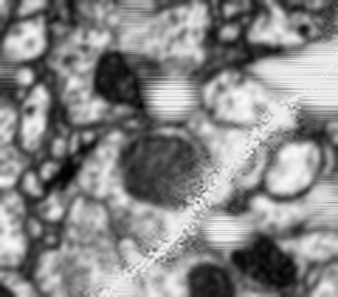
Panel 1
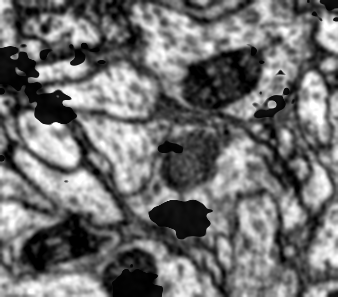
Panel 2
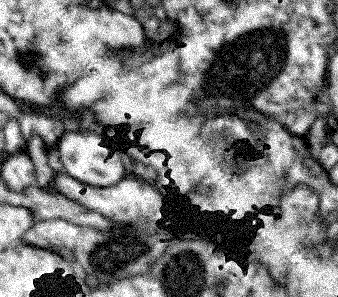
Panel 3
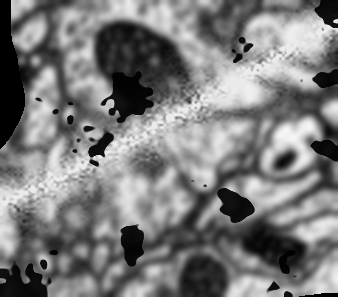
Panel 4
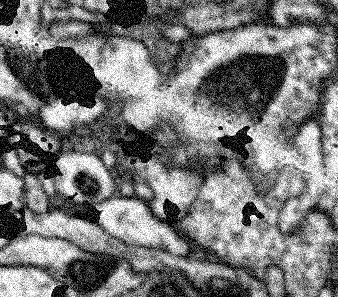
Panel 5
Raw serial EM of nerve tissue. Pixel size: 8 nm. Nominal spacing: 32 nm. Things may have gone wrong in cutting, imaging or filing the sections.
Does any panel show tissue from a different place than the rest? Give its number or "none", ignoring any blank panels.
none

